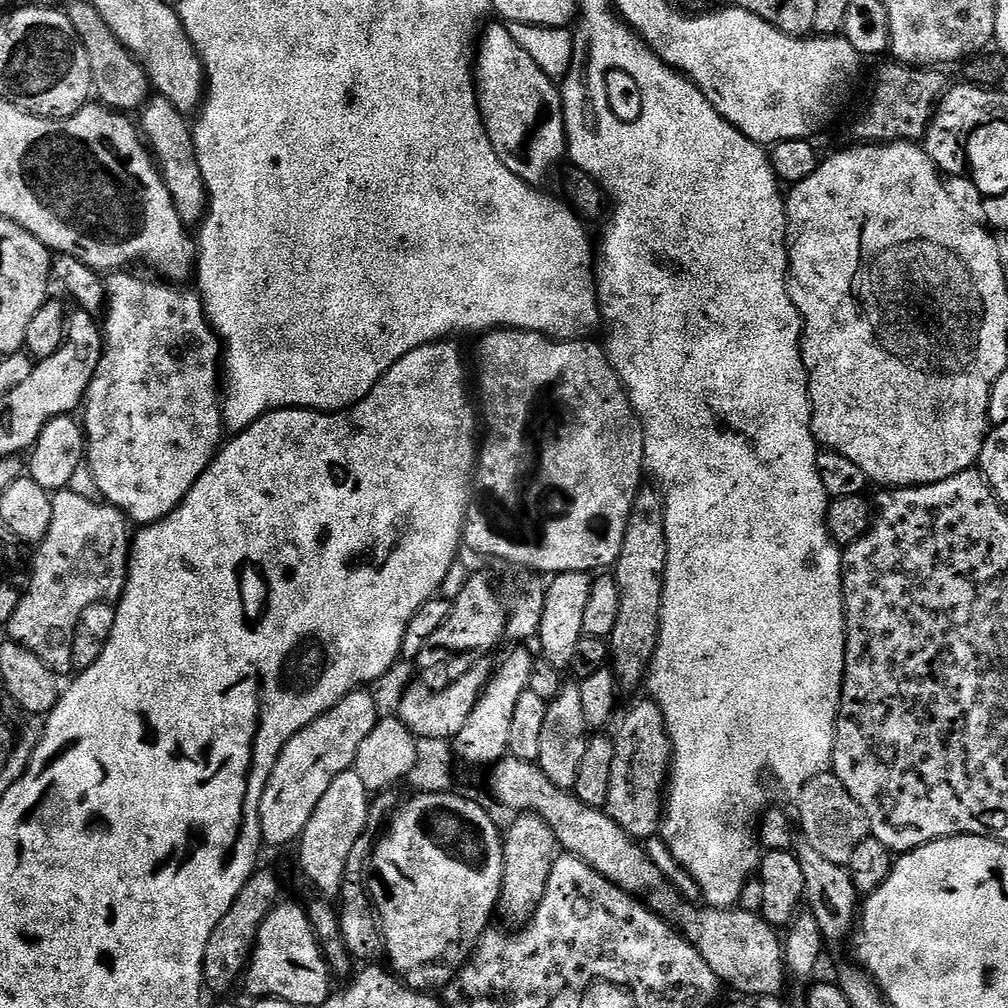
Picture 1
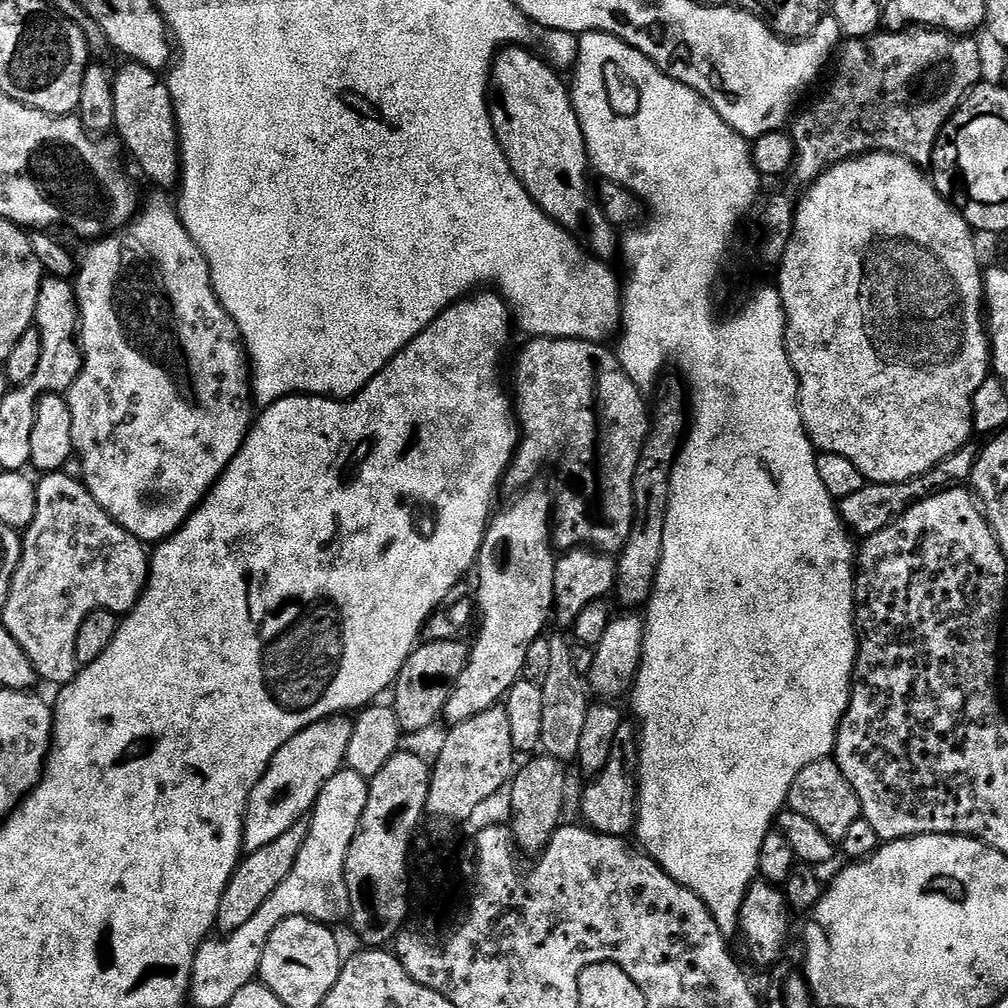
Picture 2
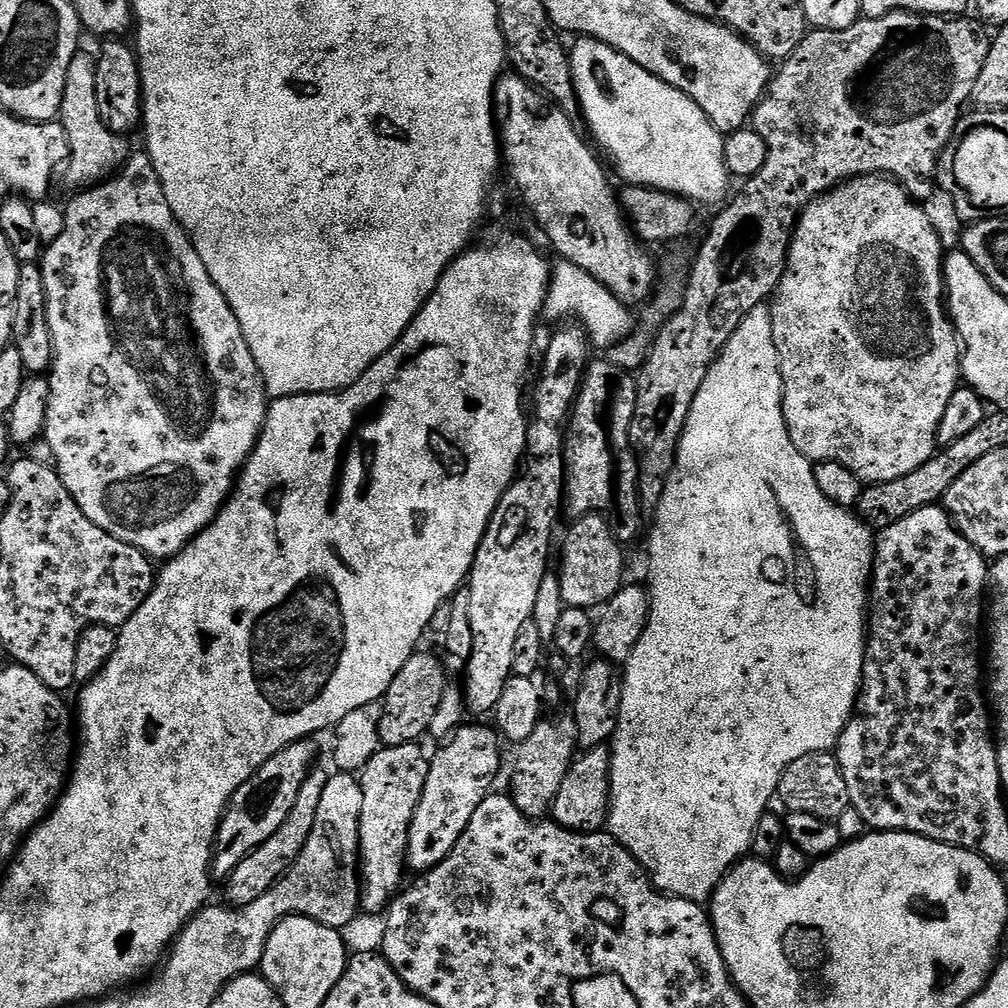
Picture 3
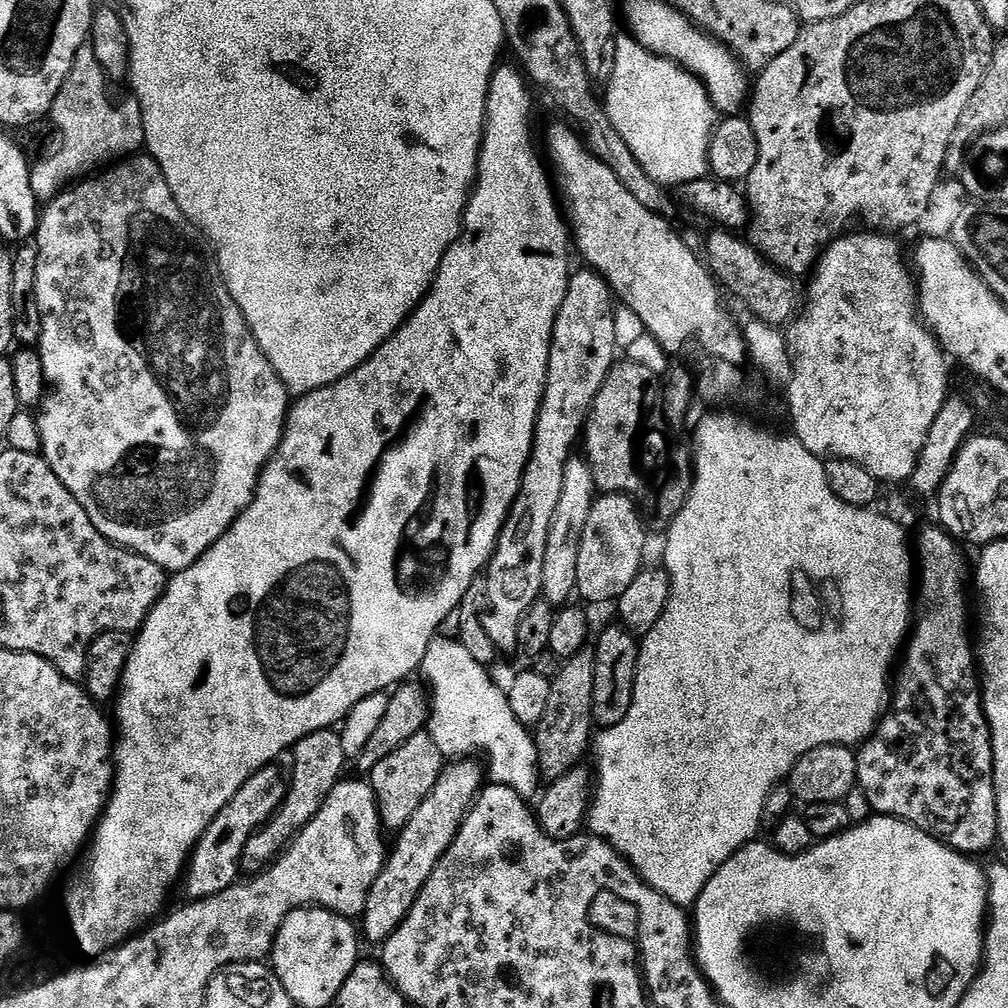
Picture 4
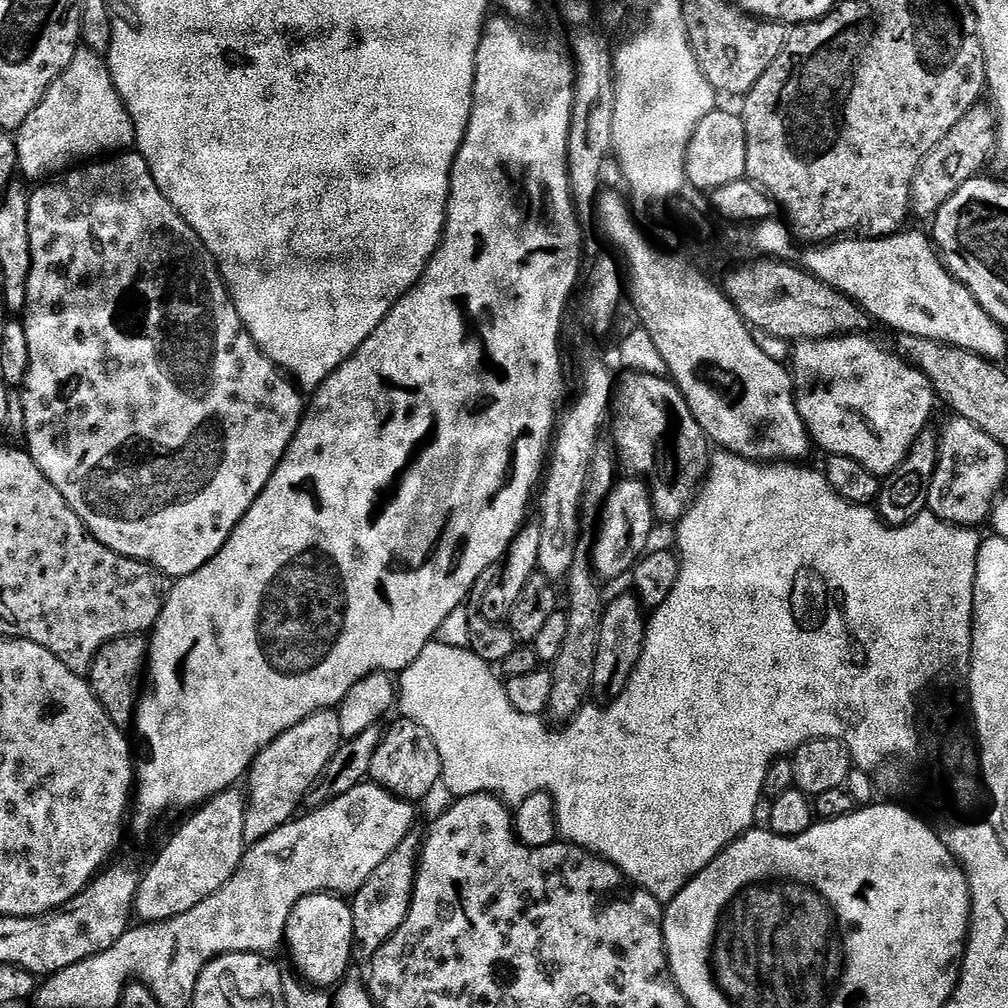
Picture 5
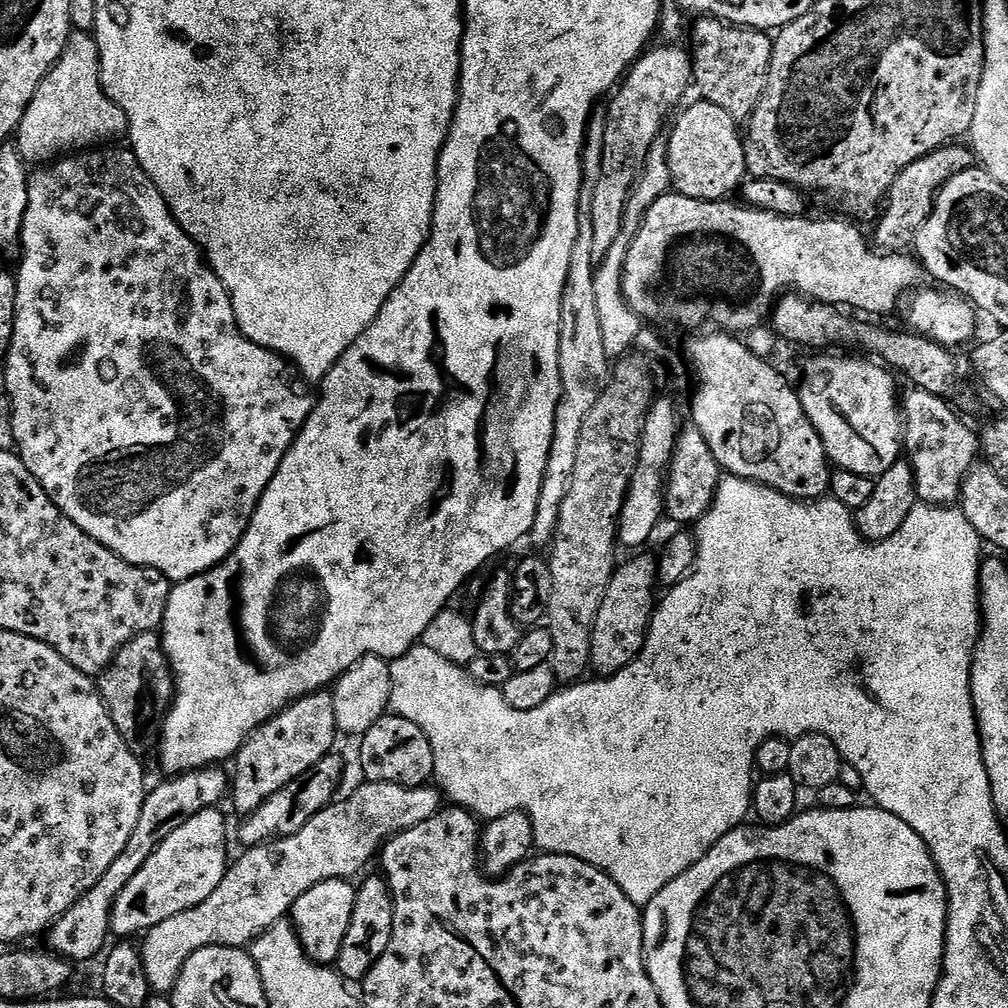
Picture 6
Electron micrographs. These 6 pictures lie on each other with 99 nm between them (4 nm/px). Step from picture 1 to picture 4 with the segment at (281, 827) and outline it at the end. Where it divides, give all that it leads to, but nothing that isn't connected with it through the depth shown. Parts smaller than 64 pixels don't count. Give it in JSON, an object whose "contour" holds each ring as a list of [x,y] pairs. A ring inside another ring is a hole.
{"contour":[[[269,766],[252,775],[242,786],[242,790],[238,790],[232,801],[210,822],[210,826],[196,843],[196,849],[192,851],[182,877],[182,888],[184,884],[189,901],[205,900],[214,894],[222,894],[222,890],[237,883],[239,876],[236,875],[241,875],[242,872],[240,860],[246,842],[276,815],[276,809],[284,800],[286,788],[283,783],[276,781],[274,769],[275,767]]]}

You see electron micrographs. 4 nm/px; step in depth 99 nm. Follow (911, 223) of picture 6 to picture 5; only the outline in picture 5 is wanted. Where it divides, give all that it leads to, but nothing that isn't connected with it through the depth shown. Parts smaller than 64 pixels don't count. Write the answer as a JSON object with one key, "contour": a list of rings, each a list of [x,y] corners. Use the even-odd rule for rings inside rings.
{"contour":[[[987,103],[975,104],[958,126],[930,150],[930,154],[922,162],[918,174],[912,183],[912,210],[911,215],[920,220],[927,221],[935,217],[936,211],[952,197],[954,190],[962,186],[973,176],[979,176],[985,171],[984,168],[991,158],[992,152],[997,151],[996,142],[996,113]]]}

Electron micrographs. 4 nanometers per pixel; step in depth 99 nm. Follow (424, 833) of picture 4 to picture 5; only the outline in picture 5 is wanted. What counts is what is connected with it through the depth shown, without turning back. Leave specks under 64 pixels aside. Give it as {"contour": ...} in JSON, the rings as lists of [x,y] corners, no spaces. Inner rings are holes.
{"contour":[[[413,834],[405,838],[366,878],[362,890],[358,890],[355,896],[351,897],[352,917],[354,918],[354,942],[352,943],[352,955],[357,961],[364,960],[370,962],[382,946],[386,946],[388,939],[396,933],[398,926],[406,922],[406,914],[412,901],[412,887],[416,884],[416,865],[418,863],[418,849],[421,847],[422,840],[419,835]]]}

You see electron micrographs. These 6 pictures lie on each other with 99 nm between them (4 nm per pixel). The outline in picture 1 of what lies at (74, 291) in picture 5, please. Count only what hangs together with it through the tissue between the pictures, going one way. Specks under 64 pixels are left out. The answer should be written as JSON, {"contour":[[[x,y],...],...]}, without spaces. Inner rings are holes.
{"contour":[[[117,270],[106,280],[106,315],[102,320],[102,335],[104,351],[96,367],[88,395],[82,405],[82,427],[86,437],[86,463],[93,474],[98,493],[107,503],[120,509],[133,525],[147,526],[164,520],[186,498],[186,494],[198,482],[198,478],[208,469],[213,456],[221,447],[220,435],[225,435],[224,413],[222,411],[222,380],[216,377],[216,368],[222,364],[222,341],[212,329],[208,315],[204,313],[204,301],[200,299],[199,291],[192,292],[188,286],[176,282],[165,282],[160,278],[147,280],[144,276],[135,276],[132,270]]]}

